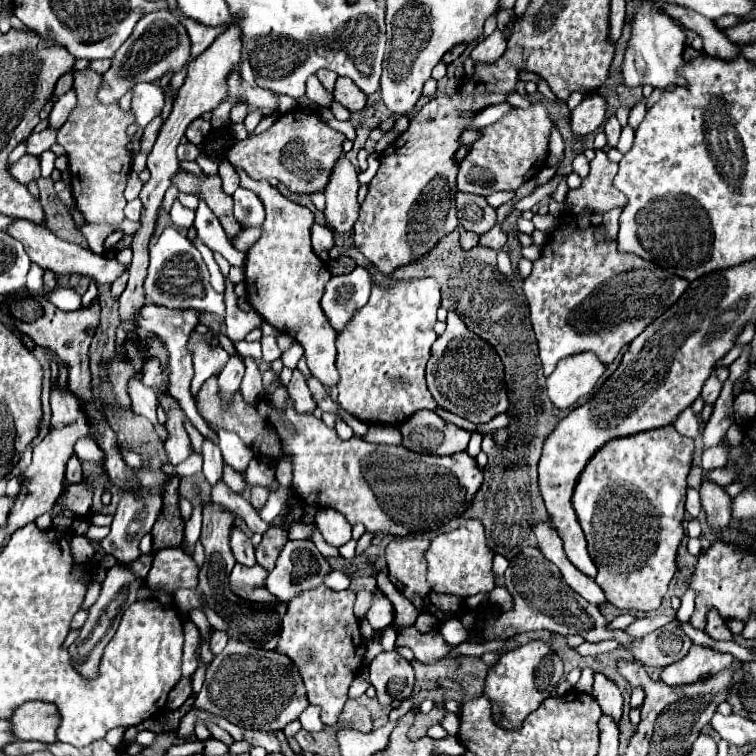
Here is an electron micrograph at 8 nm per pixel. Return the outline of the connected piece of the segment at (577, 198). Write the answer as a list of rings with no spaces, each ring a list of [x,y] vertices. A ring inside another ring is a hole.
[[[596,150],[596,158],[590,162],[590,176],[578,190],[570,190],[566,198],[566,210],[580,212],[608,212],[616,206],[626,206],[626,196],[614,188],[612,180],[618,172],[618,164],[610,162],[604,150]]]

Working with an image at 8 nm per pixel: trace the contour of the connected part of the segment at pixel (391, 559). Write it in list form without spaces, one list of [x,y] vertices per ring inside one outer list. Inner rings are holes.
[[[396,538],[386,546],[384,558],[390,570],[390,580],[408,600],[414,596],[426,596],[430,582],[426,580],[426,550],[430,540]]]

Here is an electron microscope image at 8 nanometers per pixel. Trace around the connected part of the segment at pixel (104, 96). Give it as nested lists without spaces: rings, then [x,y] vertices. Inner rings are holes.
[[[160,10],[154,14],[146,14],[132,36],[118,48],[114,54],[112,68],[104,74],[104,84],[98,92],[98,100],[102,104],[118,102],[126,90],[134,88],[138,82],[158,82],[166,72],[178,72],[190,60],[190,38],[186,28],[178,22],[174,14],[168,10]]]

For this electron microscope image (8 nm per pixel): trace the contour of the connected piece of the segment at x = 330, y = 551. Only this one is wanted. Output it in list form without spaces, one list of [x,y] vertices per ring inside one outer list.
[[[314,528],[311,540],[314,542],[318,550],[326,556],[326,558],[330,558],[330,560],[338,560],[338,558],[340,558],[338,548],[334,548],[334,546],[330,546],[330,544],[326,543],[318,528]]]

